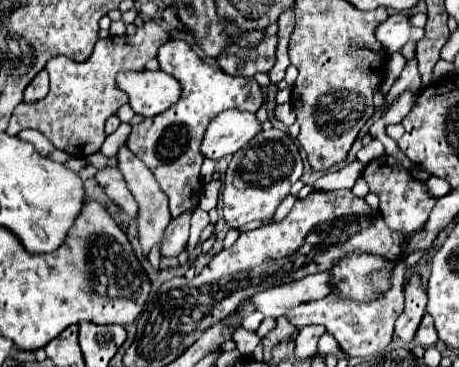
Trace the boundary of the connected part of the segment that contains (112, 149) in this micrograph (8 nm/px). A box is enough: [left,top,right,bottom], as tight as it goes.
[101,124,131,156]

